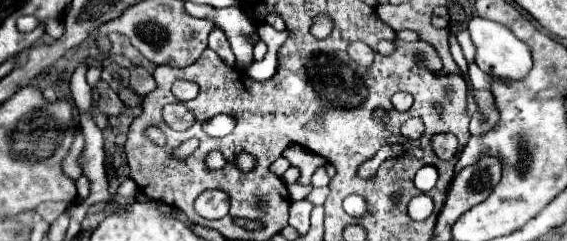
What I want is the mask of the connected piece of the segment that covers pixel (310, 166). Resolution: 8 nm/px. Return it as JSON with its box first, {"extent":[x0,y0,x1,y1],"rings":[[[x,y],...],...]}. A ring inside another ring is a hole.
{"extent":[282,146,324,186],"rings":[[[288,146],[288,150],[286,150],[282,156],[288,158],[292,166],[298,166],[298,168],[300,168],[302,176],[300,176],[298,184],[304,184],[304,186],[310,184],[312,172],[314,172],[320,164],[324,164],[324,158],[322,158],[322,156],[316,156],[316,154],[312,154],[310,150],[304,150],[302,146]]]}

